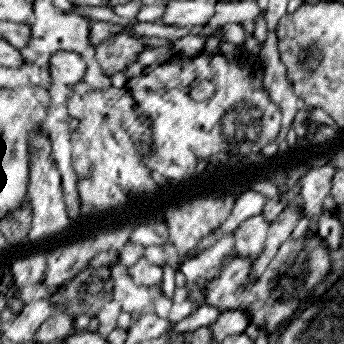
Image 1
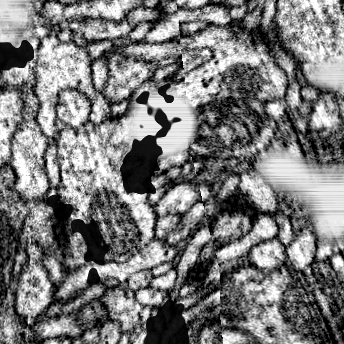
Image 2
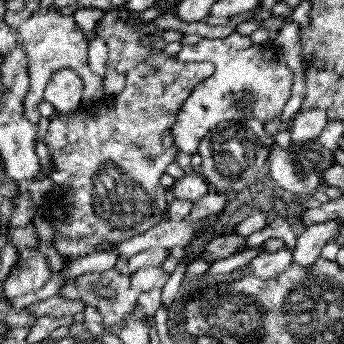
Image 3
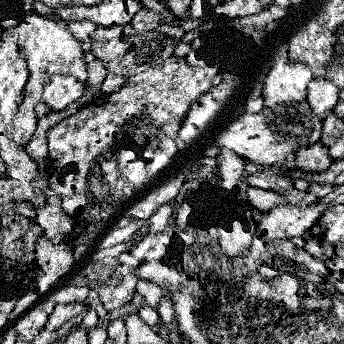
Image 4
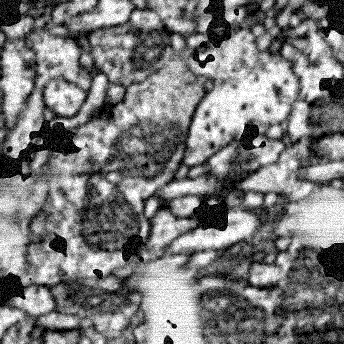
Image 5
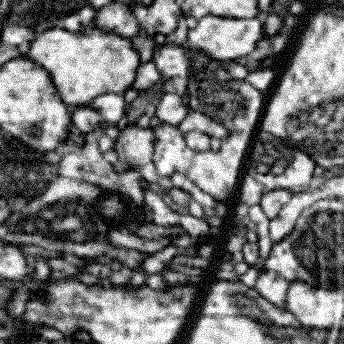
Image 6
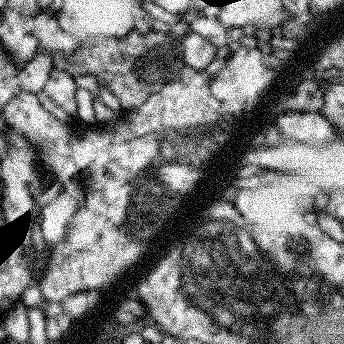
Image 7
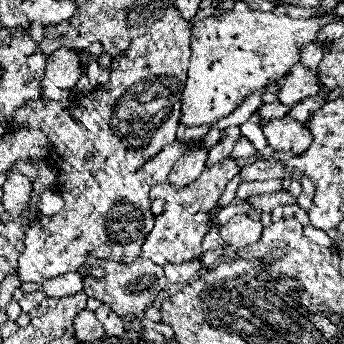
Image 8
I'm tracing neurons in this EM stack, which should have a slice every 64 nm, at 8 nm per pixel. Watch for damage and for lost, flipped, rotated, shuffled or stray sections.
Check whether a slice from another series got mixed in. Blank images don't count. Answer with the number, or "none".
6

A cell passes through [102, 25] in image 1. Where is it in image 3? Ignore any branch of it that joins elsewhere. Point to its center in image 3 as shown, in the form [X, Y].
[97, 55]

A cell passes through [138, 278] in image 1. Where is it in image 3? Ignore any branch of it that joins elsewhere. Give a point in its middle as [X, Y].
[147, 280]

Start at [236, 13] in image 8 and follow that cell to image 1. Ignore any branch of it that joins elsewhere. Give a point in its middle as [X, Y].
[240, 120]

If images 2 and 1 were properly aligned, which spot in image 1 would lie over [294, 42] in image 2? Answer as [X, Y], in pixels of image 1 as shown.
[296, 72]

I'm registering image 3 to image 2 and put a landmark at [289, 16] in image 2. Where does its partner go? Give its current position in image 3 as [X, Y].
[306, 33]

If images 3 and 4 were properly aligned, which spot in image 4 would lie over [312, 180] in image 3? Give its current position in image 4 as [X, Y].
[287, 161]

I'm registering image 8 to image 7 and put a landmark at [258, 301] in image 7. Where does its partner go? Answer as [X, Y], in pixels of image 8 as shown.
[274, 322]

